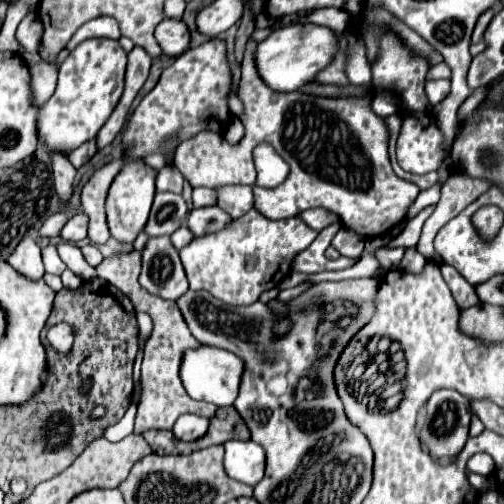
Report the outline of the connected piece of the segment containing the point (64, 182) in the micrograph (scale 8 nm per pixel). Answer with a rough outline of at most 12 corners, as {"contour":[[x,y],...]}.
{"contour":[[53,152],[55,190],[69,200],[75,166],[67,154]]}

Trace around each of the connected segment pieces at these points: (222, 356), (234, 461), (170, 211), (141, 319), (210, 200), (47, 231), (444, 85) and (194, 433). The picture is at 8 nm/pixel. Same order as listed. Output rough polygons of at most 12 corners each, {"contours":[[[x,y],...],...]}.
{"contours":[[[199,344],[181,358],[181,380],[193,400],[235,402],[243,362]],[[253,440],[223,444],[229,478],[255,486],[263,478],[265,456]],[[157,192],[147,236],[171,236],[187,218],[185,200]],[[136,312],[139,327],[138,345],[149,340],[153,322],[147,313]],[[194,188],[194,208],[213,206],[217,195],[213,189]],[[59,212],[43,222],[41,236],[59,236],[77,212]],[[433,80],[425,84],[431,106],[449,96],[449,80]],[[183,414],[173,426],[175,440],[197,440],[207,418]]]}

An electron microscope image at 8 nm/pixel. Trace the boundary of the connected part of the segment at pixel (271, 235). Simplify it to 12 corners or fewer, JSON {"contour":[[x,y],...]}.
{"contour":[[251,210],[179,250],[189,288],[257,302],[319,232]]}

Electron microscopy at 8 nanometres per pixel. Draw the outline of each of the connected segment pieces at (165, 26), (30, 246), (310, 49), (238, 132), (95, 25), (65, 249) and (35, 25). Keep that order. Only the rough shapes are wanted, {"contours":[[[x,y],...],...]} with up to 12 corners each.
{"contours":[[[165,18],[155,28],[163,54],[179,56],[189,46],[183,20]],[[25,236],[7,258],[25,276],[45,274],[41,248]],[[285,26],[255,48],[275,92],[311,82],[337,52],[325,26]],[[231,118],[225,138],[239,142],[243,136],[243,126],[239,118]],[[95,18],[83,24],[67,44],[73,50],[89,38],[119,40],[115,18]],[[71,242],[57,246],[61,260],[83,280],[95,276],[79,246]],[[35,14],[21,20],[15,38],[37,52],[43,26]]]}

